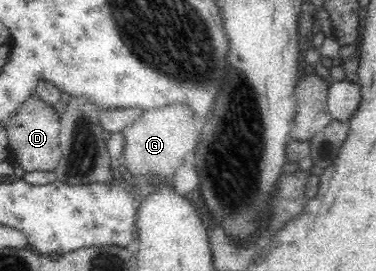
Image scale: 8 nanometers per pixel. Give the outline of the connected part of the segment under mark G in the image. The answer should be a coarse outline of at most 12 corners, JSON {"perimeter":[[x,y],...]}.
{"perimeter":[[181,104],[145,110],[121,131],[120,162],[166,179],[197,145]]}

